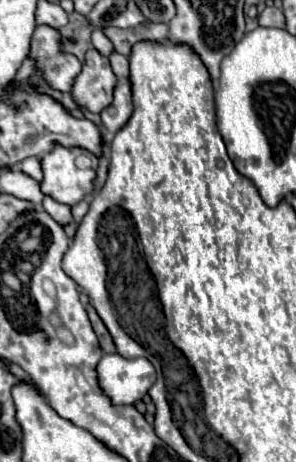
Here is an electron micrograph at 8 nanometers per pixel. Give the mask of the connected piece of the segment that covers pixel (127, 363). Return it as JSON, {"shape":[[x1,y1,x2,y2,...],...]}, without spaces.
{"shape":[[106,353,96,365,96,379,112,405,134,405,156,381,156,371,148,359,124,359,118,353]]}

